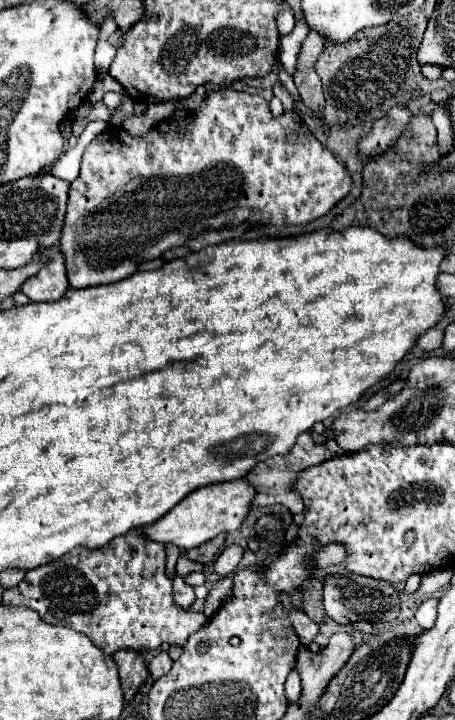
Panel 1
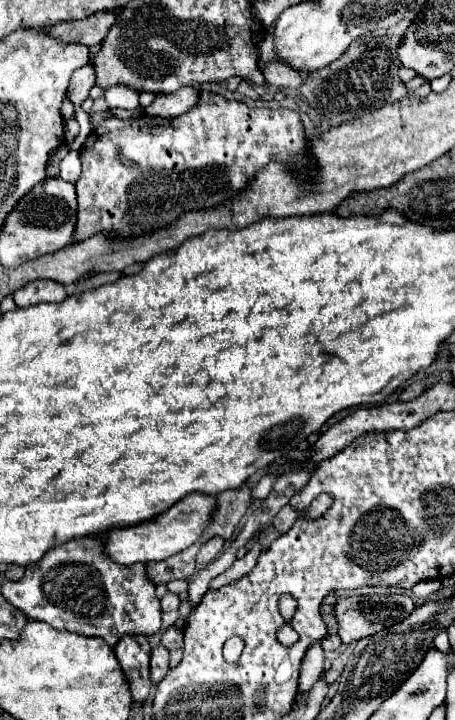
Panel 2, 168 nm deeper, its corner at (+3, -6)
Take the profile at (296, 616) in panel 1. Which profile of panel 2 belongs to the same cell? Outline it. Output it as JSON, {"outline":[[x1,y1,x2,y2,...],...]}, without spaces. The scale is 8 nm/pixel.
{"outline":[[315,640,301,662,301,676,299,676,299,694,307,694,313,684,319,680,319,676,323,674,323,650,321,650,321,640]]}

